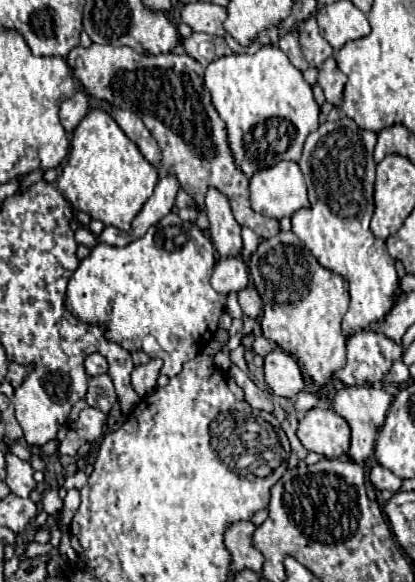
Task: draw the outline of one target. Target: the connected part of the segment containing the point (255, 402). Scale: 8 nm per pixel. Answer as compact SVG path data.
M231 367L231 375L235 377L237 385L243 387L245 391L245 401L253 407L253 409L261 409L261 411L267 411L267 413L273 413L273 403L271 399L267 397L267 393L263 393L261 389L257 389L257 385L237 367Z

